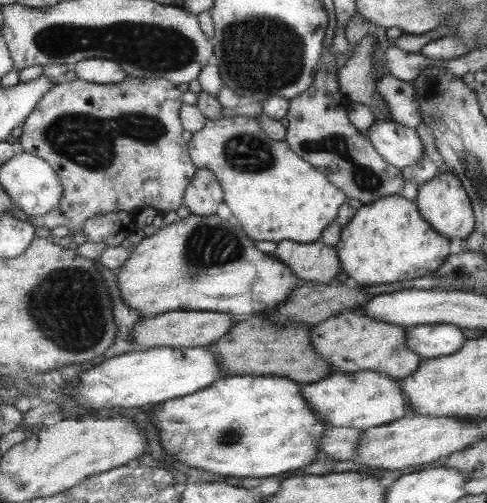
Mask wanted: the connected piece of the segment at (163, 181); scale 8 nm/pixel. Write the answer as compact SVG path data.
M126 77L118 84L75 81L60 82L44 94L22 126L19 150L46 159L58 171L64 187L64 197L52 212L29 217L36 228L50 230L66 226L70 233L82 231L86 220L98 214L126 211L135 213L150 207L159 214L175 211L183 204L184 194L195 174L195 163L188 158L186 144L180 138L182 122L179 111L180 94L166 78Z

